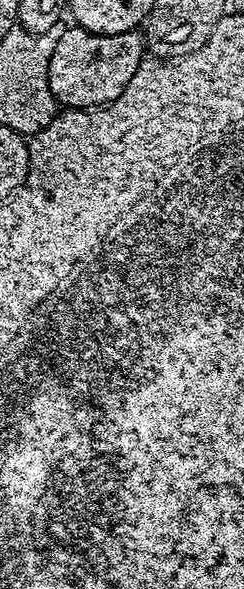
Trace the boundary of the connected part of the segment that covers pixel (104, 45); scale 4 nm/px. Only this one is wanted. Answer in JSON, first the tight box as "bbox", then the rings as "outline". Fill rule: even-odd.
{"bbox":[48,27,145,107],"outline":[[[72,27],[63,34],[58,34],[55,42],[55,50],[51,56],[51,66],[48,69],[48,76],[51,82],[51,91],[60,102],[69,107],[86,107],[88,105],[107,105],[133,79],[133,75],[139,70],[140,63],[145,60],[145,37],[142,32],[132,31],[129,33],[91,33],[87,29]]]}

